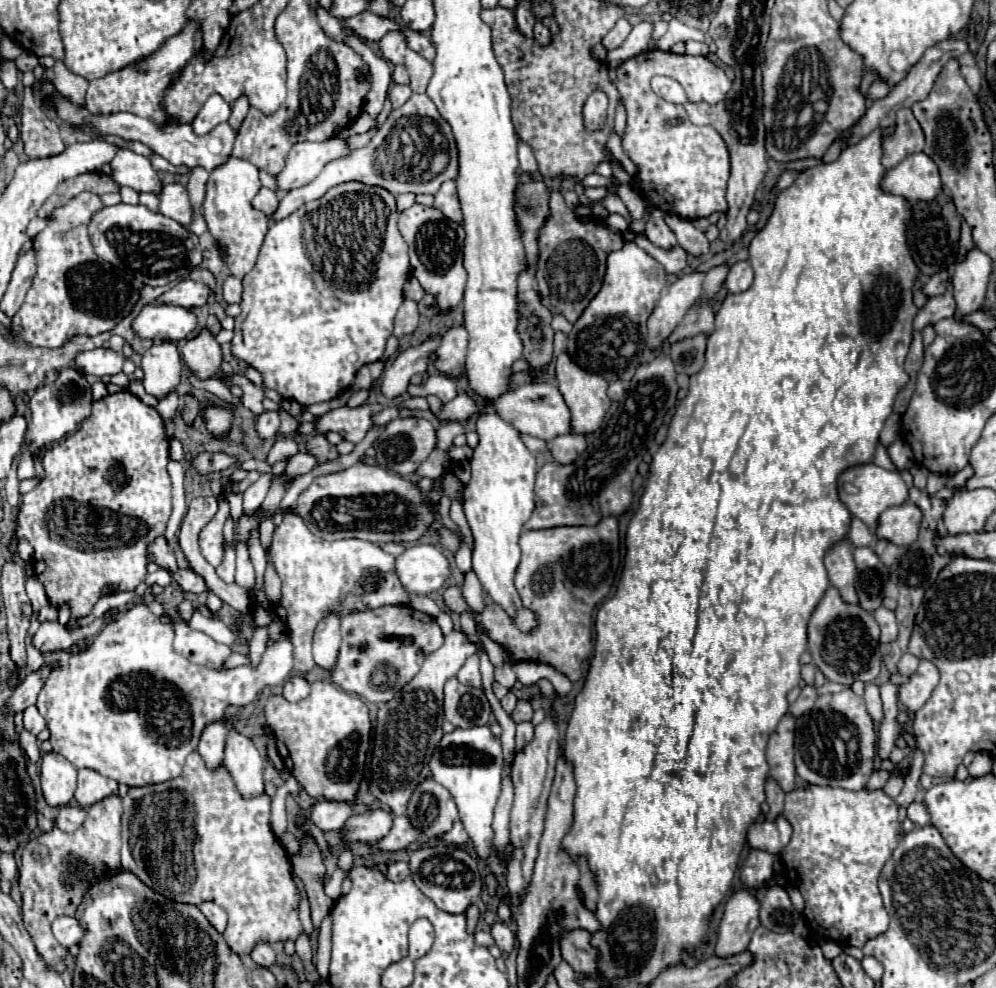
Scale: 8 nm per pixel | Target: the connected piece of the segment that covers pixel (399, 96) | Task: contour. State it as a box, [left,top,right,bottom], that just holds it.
[389,85,411,107]

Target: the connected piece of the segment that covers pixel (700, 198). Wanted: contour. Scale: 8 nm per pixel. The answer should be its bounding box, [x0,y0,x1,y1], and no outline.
[617,49,729,219]

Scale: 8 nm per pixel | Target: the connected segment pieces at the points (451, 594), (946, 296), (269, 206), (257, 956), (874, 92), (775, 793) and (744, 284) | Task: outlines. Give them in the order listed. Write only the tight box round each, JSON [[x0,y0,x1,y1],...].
[[443,587,469,613],[913,277,955,331],[251,187,279,215],[251,943,275,967],[869,79,893,99],[765,779,785,819],[725,261,753,293]]

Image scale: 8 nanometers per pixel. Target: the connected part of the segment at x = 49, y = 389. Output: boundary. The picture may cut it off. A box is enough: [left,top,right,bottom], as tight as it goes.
[17,367,93,479]

